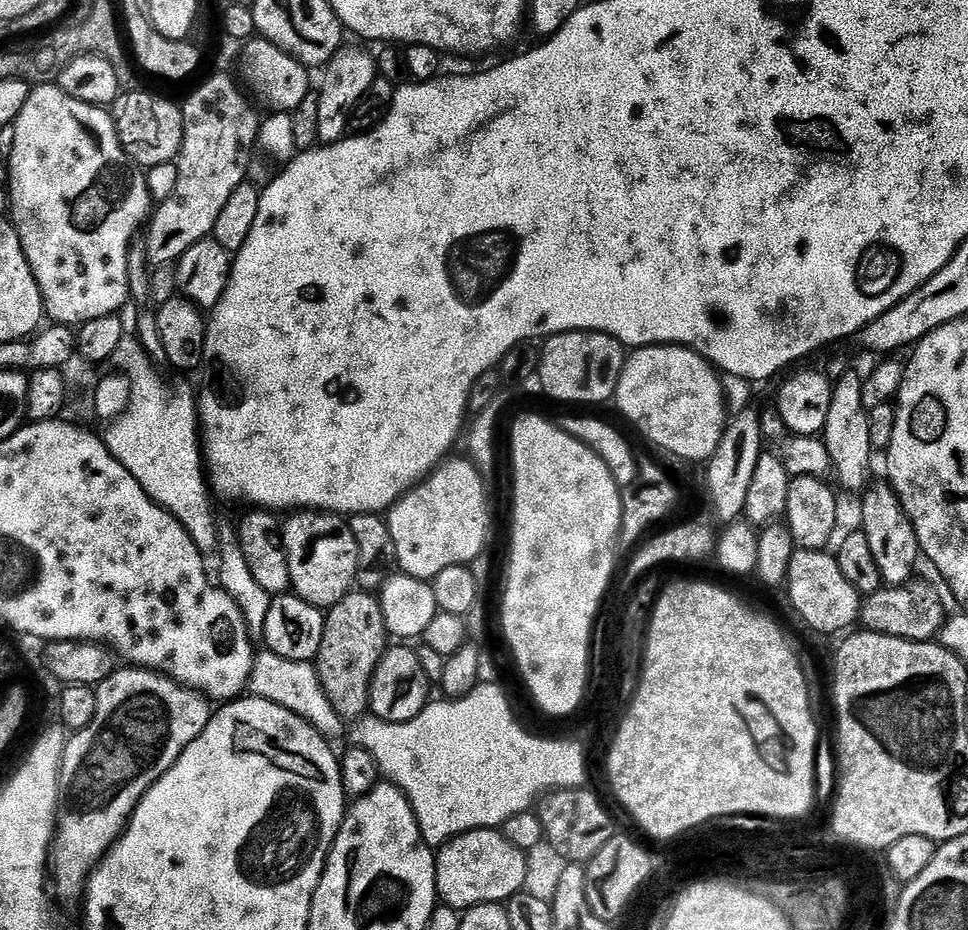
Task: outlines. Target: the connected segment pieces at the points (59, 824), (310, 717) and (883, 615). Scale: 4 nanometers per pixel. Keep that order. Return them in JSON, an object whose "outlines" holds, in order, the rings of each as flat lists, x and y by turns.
{"outlines":[[[120,666,116,671,110,674,110,678,106,678,96,688,96,713,90,722,90,726,79,729,75,733,76,736,67,741,64,745,64,761,60,767,60,786,62,795,58,805,56,814,56,828,54,831,54,839,50,849,50,864,54,869,56,867,56,892,64,900,79,901,85,895,88,886,88,877,91,876,93,868,103,860,104,855,112,849,113,844,124,835,124,829,127,828,129,820,132,818,132,811,140,805,140,800,147,794,154,782,158,782,162,778,162,774,166,774,166,770,170,770,170,766,174,766,174,762,182,754,182,750,186,746,190,746,190,742,194,742,194,738,198,738,198,734,202,734,202,730,206,730,208,720,211,718,213,709,208,708,209,701,205,699,201,693,194,692,184,685,176,683,170,677,161,674,156,670,149,670,139,666]],[[267,650,261,652,261,656,259,653,252,662,251,695,260,696,263,700,274,702,290,710,294,715,301,716,318,731,323,732,325,737,342,735,346,721,334,710,315,667,309,662,294,662,290,658,282,658]],[[913,578,904,584,881,586,862,604,862,624,867,631,897,636,903,640,932,642,937,639,946,619,944,600,928,580]]]}

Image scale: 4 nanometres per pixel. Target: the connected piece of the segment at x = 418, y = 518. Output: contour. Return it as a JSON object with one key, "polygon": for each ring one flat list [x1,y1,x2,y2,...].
{"polygon":[[445,459,431,476,417,484,412,491,404,493,387,513,388,533,396,546,395,563,400,564,399,571,405,576,430,582,450,566,471,565,472,560,484,554,488,548,492,516,488,513,488,492,484,489,486,481,470,459,452,459]]}

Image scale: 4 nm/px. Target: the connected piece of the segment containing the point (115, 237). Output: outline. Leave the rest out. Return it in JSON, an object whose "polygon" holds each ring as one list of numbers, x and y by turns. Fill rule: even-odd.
{"polygon":[[59,83,37,84,33,87,30,98,26,98,26,106,22,106,22,114,18,114,14,130,14,146,6,157,8,161,8,175,6,187,8,189,8,212,12,224,16,228,18,238,22,242,22,250,26,254,26,262,30,262,30,270,40,287,44,299,44,311,49,321,79,326,90,322,94,318,106,318,117,315,124,303,129,303,129,284,127,274,128,250,137,239,136,231,145,227,150,213,154,208,152,195,148,193,147,175,131,160,122,146,116,133,116,122,108,108,95,108,86,102,78,102,78,98,70,98,59,86]]}

